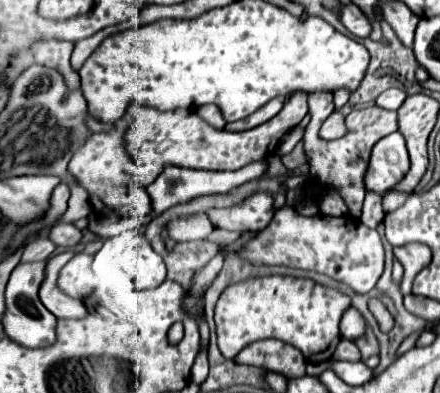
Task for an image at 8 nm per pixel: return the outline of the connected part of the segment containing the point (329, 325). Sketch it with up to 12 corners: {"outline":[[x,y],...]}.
{"outline":[[307,278],[229,286],[217,344],[275,338],[333,358],[349,296]]}

